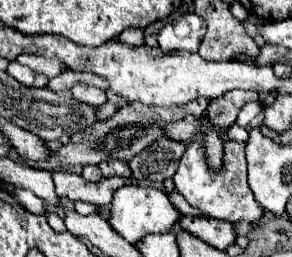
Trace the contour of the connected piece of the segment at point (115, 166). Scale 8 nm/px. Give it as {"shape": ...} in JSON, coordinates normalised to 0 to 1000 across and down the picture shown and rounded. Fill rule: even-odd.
{"shape":[[[373,623],[373,630],[339,638],[339,654],[346,654],[346,669],[353,669],[360,693],[373,693],[373,685],[449,693],[449,654],[442,654],[442,638],[421,630],[421,623]]]}

